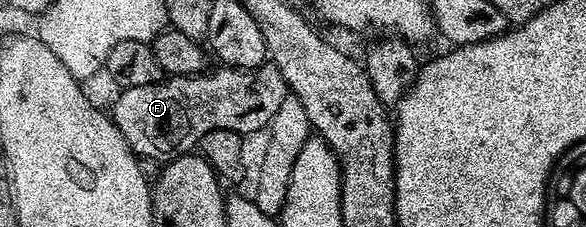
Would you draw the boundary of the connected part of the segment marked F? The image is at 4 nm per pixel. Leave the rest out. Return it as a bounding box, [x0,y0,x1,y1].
[110,61,290,160]

